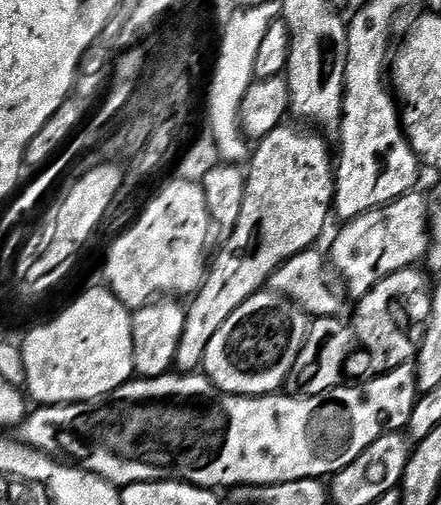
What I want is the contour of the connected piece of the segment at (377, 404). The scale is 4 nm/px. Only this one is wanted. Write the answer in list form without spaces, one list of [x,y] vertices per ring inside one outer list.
[[[413,362],[403,364],[386,374],[378,374],[368,380],[358,381],[357,386],[342,384],[333,390],[323,392],[319,396],[303,398],[288,392],[278,392],[276,394],[263,394],[260,396],[250,396],[248,394],[228,394],[223,392],[215,383],[210,382],[201,372],[170,372],[158,378],[138,378],[125,382],[115,392],[107,396],[99,396],[95,400],[86,402],[72,402],[62,406],[42,406],[36,407],[37,411],[30,413],[23,423],[25,435],[23,441],[26,446],[31,446],[35,450],[42,450],[50,456],[56,455],[57,449],[61,449],[66,454],[66,459],[72,460],[76,465],[87,469],[92,474],[98,474],[103,480],[107,480],[111,485],[124,488],[136,482],[167,482],[176,480],[178,482],[190,482],[193,486],[203,486],[206,488],[218,488],[226,486],[274,486],[283,484],[287,480],[307,480],[308,478],[328,479],[334,474],[338,474],[347,464],[359,460],[379,436],[401,432],[406,429],[411,420],[411,412],[415,408],[419,397],[417,389],[417,367]]]

